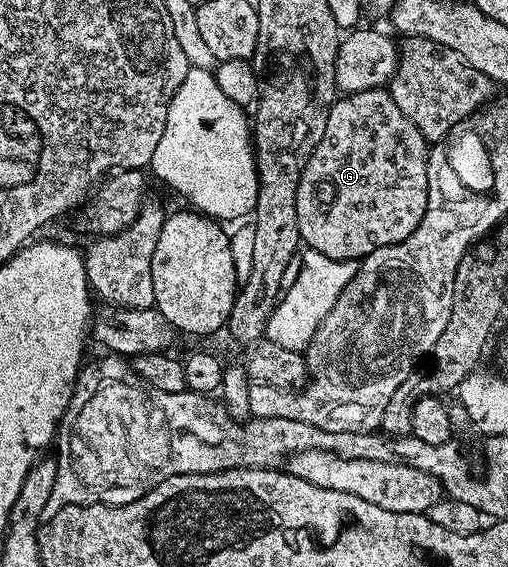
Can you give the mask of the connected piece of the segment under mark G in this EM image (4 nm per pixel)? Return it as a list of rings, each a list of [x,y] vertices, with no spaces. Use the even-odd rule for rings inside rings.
[[[389,89],[365,90],[355,94],[342,94],[335,101],[328,112],[328,124],[324,128],[324,136],[320,144],[312,152],[304,172],[300,176],[300,184],[296,188],[296,224],[300,224],[302,242],[309,249],[324,252],[324,256],[332,256],[332,260],[348,260],[349,262],[361,260],[369,256],[378,248],[386,245],[396,245],[404,241],[412,232],[416,232],[417,225],[424,219],[425,208],[428,205],[428,158],[430,146],[428,139],[396,108],[396,100],[392,100]]]

